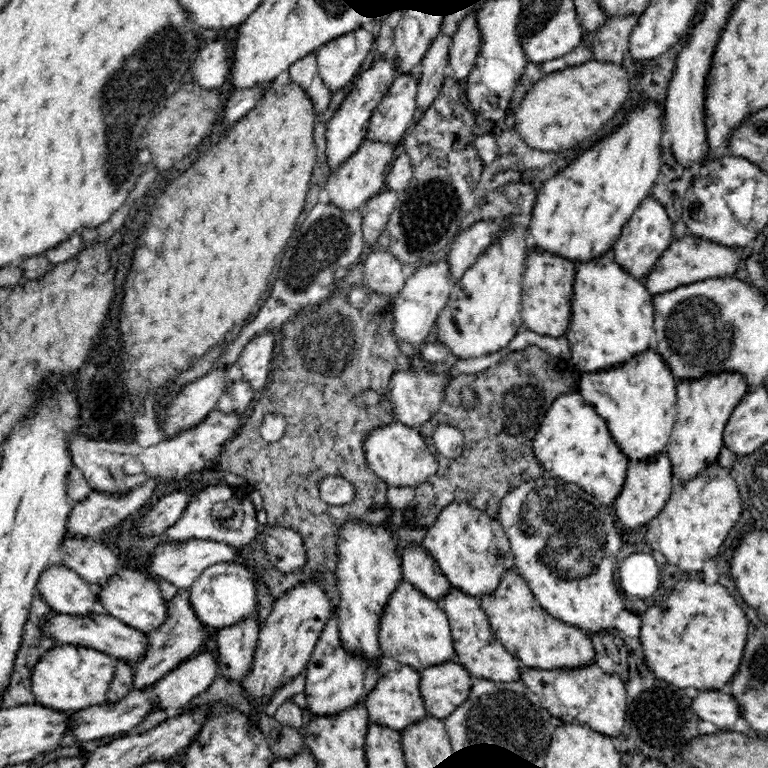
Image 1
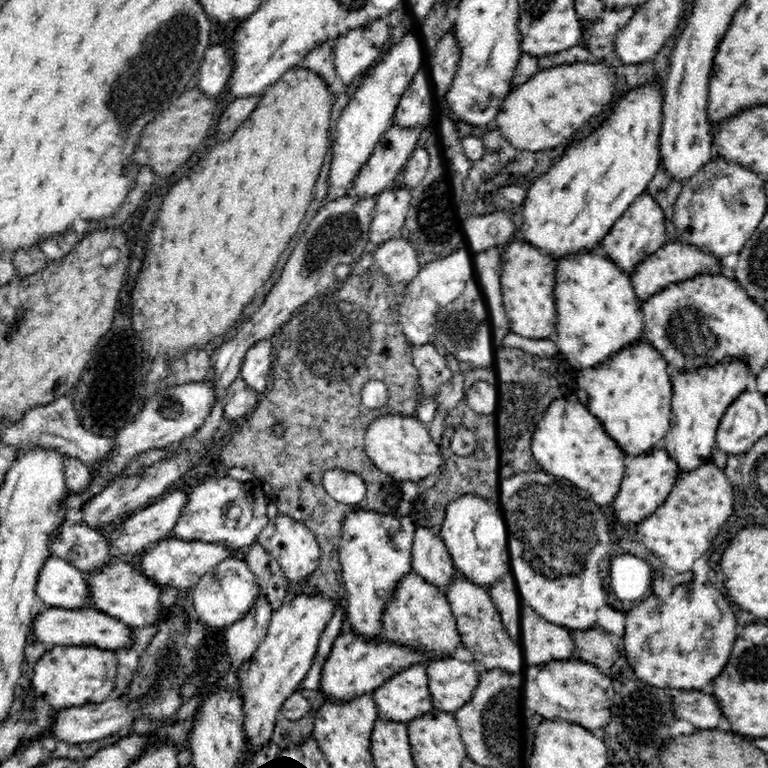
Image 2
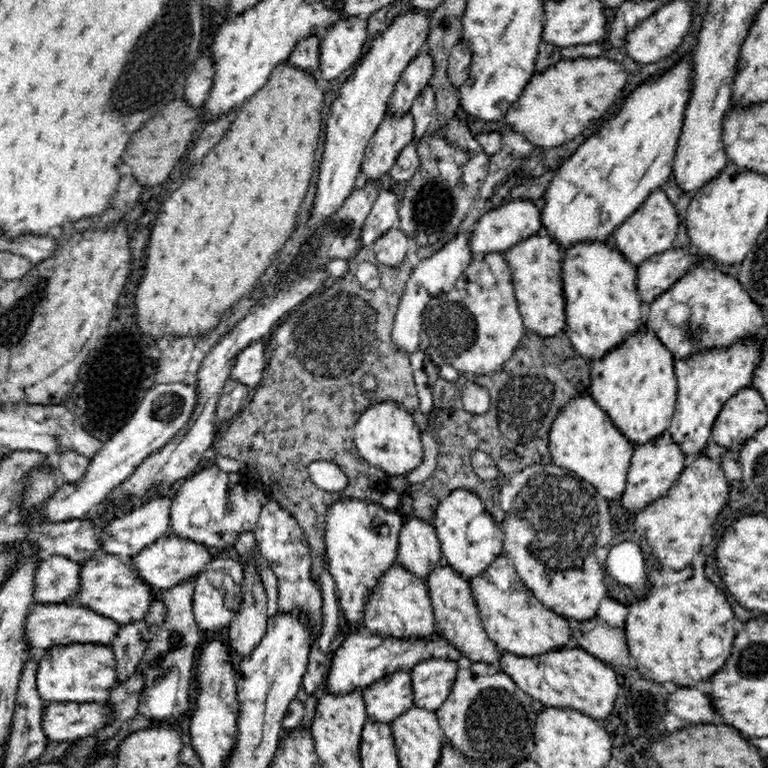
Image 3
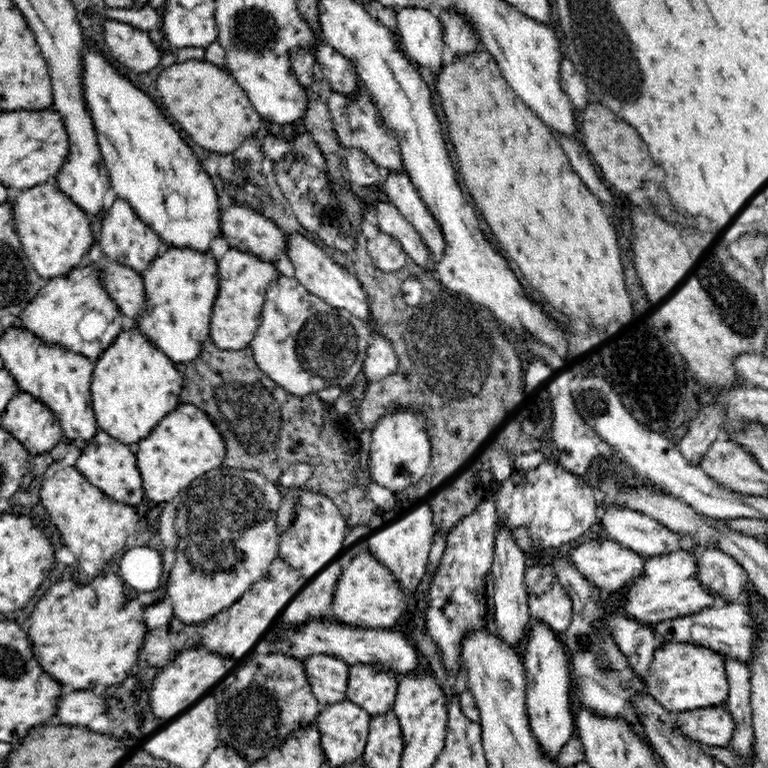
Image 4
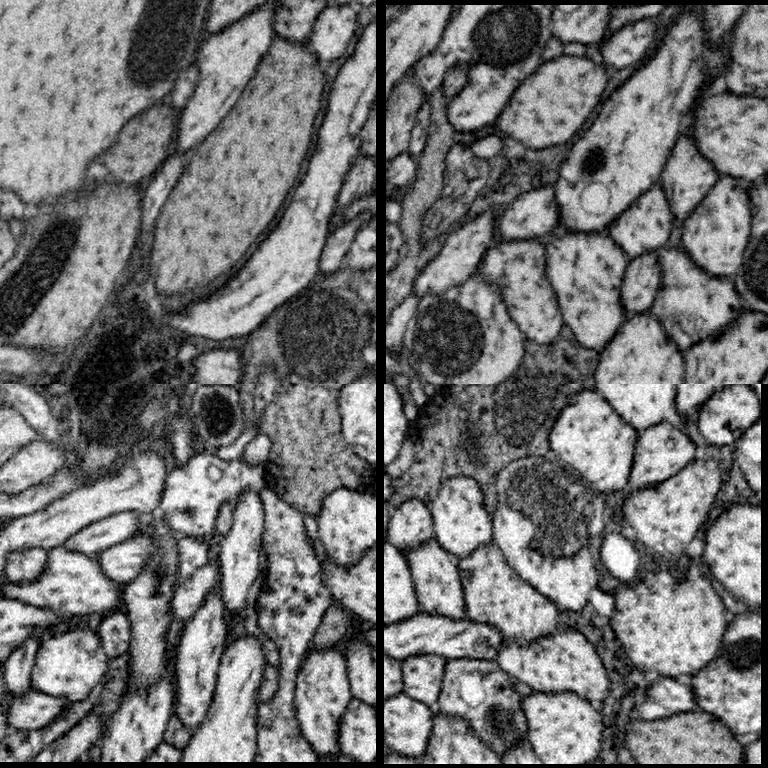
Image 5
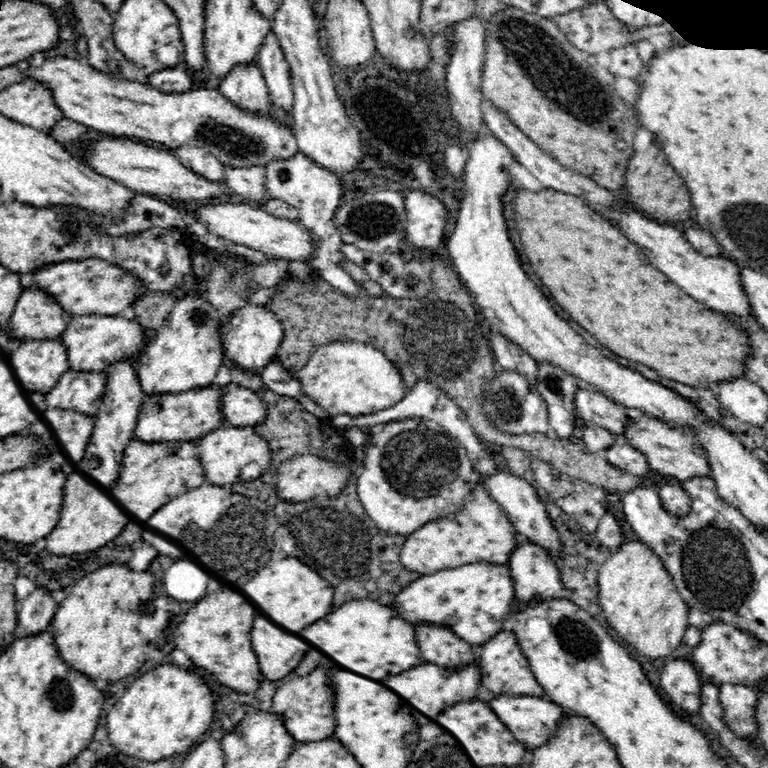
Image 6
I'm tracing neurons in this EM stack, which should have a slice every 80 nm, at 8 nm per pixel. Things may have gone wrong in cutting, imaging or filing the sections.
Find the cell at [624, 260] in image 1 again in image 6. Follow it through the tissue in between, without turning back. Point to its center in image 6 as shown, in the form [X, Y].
[505, 671]

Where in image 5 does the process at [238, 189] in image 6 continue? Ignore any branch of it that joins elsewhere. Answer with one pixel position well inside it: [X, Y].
[193, 552]

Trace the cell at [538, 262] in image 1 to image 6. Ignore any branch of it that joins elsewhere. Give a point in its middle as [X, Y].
[480, 533]

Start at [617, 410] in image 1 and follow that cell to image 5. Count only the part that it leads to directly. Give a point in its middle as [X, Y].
[641, 372]

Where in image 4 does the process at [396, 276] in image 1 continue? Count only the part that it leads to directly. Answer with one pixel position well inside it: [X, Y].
[388, 256]

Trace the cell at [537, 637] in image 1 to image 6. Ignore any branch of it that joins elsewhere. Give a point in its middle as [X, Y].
[150, 475]

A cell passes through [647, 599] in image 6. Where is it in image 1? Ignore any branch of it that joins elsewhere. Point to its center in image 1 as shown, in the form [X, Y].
[569, 106]

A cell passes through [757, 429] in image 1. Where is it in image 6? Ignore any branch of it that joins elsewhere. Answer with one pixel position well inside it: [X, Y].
[305, 704]

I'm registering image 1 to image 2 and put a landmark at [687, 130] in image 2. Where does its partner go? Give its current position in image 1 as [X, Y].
[692, 129]

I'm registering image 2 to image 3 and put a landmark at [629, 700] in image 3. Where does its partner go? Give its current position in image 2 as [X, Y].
[623, 703]

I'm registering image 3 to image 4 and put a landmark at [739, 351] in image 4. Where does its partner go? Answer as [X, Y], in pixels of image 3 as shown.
[19, 361]

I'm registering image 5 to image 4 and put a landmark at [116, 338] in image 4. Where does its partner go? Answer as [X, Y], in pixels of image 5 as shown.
[659, 334]

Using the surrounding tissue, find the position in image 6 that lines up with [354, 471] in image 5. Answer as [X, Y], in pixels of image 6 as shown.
[293, 351]

